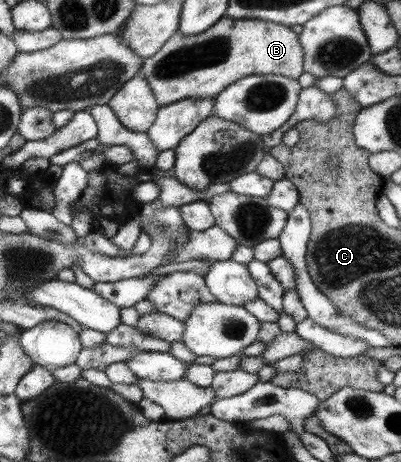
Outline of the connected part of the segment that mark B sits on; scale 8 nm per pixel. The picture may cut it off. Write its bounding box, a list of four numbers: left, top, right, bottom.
[138,16,303,107]

